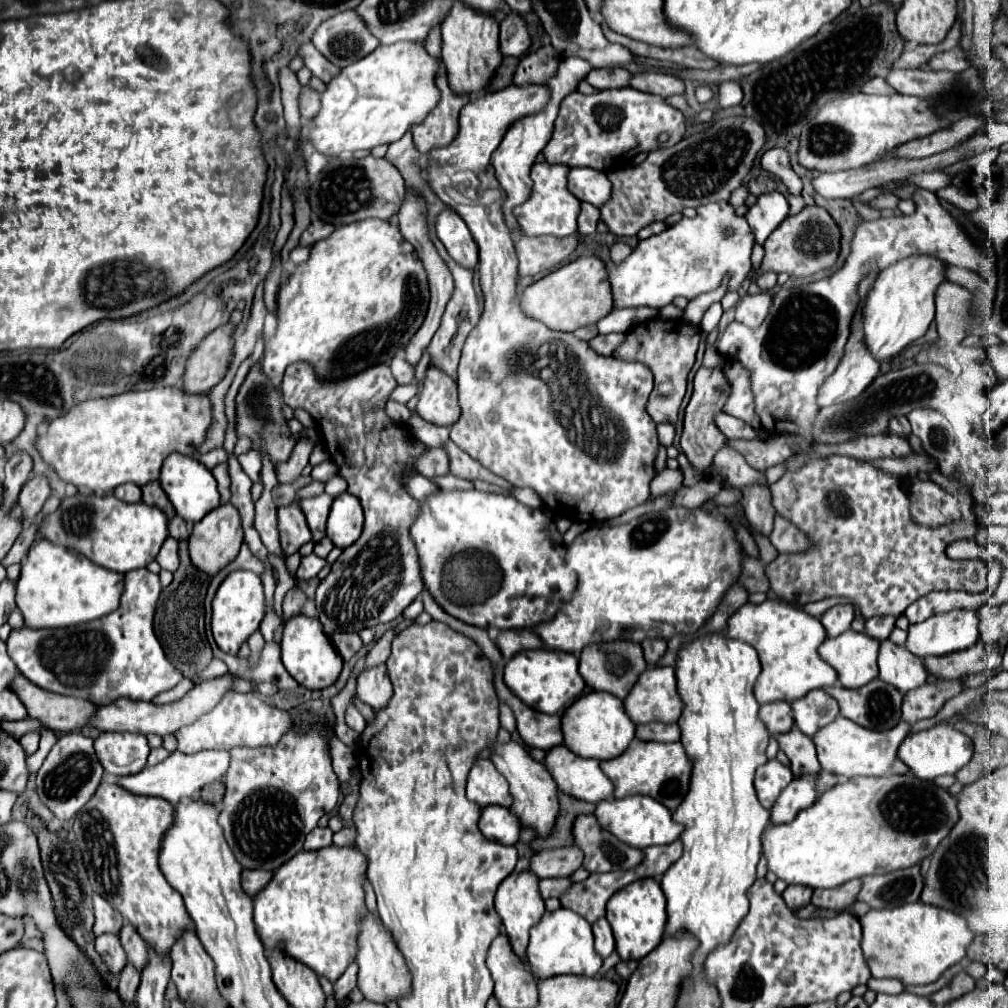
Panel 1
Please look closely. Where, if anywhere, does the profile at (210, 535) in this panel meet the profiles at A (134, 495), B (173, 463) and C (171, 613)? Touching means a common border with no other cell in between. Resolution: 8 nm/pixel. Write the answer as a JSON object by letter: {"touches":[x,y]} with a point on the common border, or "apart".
{"A":"apart","B":{"touches":[205,514]},"C":{"touches":[192,563]}}

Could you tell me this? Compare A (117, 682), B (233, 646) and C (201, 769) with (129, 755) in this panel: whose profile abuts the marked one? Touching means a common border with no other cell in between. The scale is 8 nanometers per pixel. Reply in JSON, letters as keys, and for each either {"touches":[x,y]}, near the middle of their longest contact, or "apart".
{"A":"apart","B":"apart","C":{"touches":[131,774]}}

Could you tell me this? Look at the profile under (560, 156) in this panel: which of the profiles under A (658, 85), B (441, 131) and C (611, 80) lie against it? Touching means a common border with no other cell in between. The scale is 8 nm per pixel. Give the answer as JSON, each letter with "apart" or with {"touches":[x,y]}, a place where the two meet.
{"A":{"touches":[647,92]},"B":"apart","C":{"touches":[614,88]}}

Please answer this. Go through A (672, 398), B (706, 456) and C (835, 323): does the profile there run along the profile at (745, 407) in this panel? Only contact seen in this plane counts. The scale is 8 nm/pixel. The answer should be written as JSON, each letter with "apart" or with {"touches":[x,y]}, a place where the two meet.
{"A":"apart","B":{"touches":[729,386]},"C":{"touches":[751,386]}}

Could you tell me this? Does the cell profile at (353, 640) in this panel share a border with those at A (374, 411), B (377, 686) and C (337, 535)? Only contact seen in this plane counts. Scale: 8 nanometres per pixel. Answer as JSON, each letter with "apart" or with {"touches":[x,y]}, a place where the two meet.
{"A":{"touches":[343,631]},"B":"apart","C":"apart"}

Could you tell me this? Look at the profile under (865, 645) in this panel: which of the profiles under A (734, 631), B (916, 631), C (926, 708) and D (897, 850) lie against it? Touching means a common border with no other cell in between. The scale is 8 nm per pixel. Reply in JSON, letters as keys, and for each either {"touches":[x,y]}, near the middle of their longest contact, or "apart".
{"A":{"touches":[827,662]},"B":"apart","C":"apart","D":"apart"}

